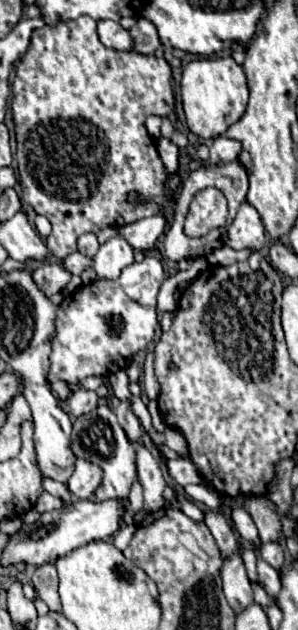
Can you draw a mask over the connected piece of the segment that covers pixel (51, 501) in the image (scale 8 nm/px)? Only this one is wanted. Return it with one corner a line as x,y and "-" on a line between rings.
42,492
42,494
38,496
34,508
36,508
40,514
44,514
44,512
58,510
58,508
62,508
62,506
68,506
68,504
70,504
70,502
64,502
64,500
60,500
60,498
56,498
56,496
48,494
48,492

